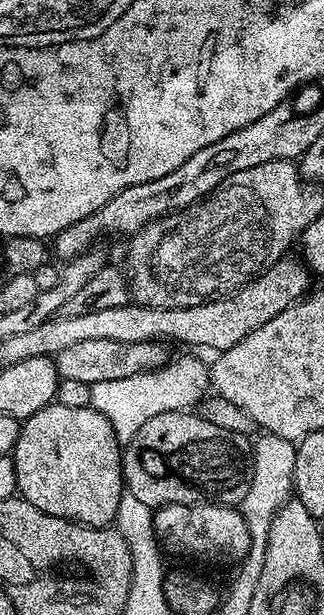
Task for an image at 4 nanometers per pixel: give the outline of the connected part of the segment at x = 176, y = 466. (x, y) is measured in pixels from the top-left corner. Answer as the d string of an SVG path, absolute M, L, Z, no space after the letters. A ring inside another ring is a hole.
M192 421L194 431L200 429L202 441L154 441L152 447L136 450L140 466L153 477L175 479L196 491L197 503L219 503L221 507L238 505L246 497L252 480L252 449L248 435L239 435L209 421Z

